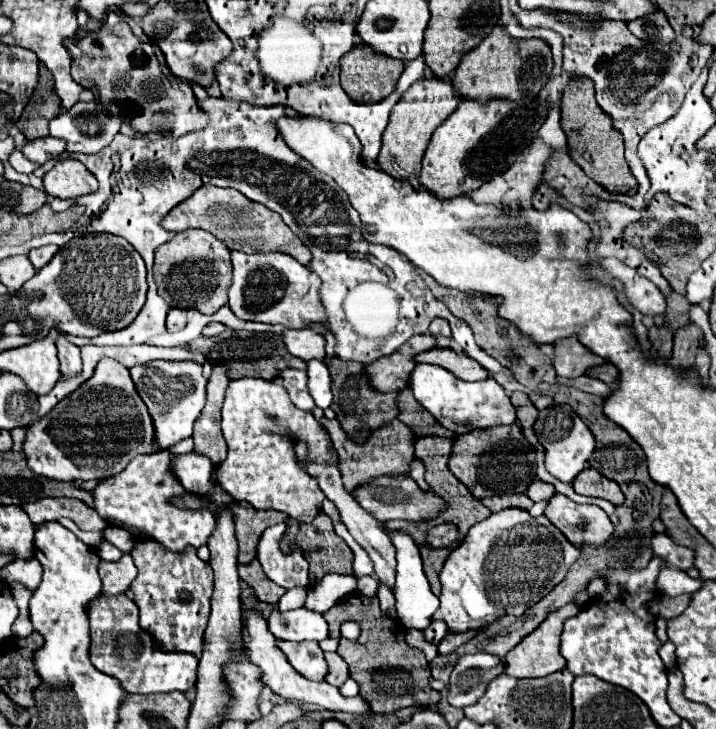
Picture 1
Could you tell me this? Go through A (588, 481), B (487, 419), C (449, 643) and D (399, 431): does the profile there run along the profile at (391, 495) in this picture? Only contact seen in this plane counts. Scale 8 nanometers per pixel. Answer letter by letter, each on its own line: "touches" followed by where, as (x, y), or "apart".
A: apart
B: apart
C: apart
D: touches (379, 477)

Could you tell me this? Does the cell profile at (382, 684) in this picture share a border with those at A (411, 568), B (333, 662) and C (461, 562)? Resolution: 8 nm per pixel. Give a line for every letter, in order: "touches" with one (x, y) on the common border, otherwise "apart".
A: touches (401, 623)
B: touches (345, 662)
C: apart

